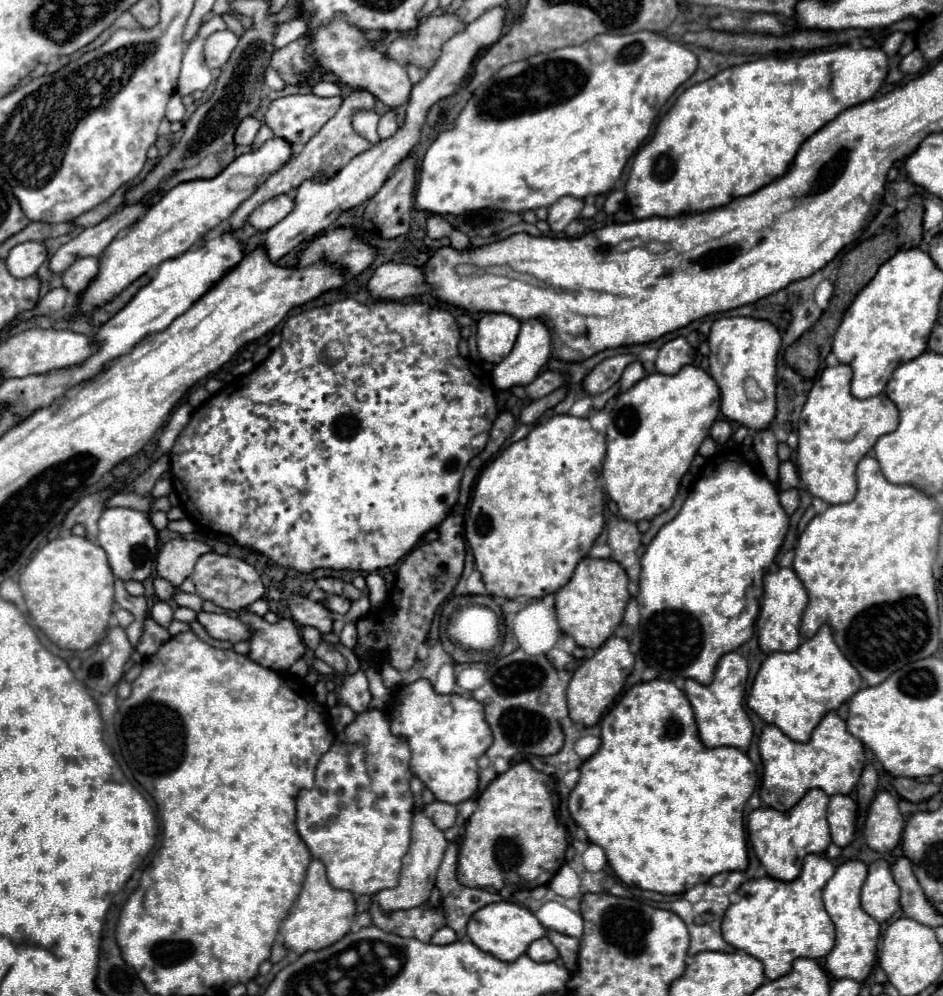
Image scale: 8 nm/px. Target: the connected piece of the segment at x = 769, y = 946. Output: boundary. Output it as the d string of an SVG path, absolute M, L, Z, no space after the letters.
M819 854L805 856L803 870L793 882L779 882L769 876L745 882L739 888L741 900L725 912L723 938L737 950L755 956L765 966L765 976L777 980L791 970L795 958L823 958L835 944L835 928L823 908L823 888L835 874L833 864Z

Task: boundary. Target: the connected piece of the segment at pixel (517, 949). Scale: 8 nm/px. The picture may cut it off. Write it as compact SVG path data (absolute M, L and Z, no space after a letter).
M495 902L495 904L487 904L479 908L479 912L471 916L467 924L467 936L479 950L495 956L497 960L513 962L521 954L525 954L527 946L533 940L539 940L545 936L545 928L543 924L539 924L535 914L527 910L525 906L513 904L513 902Z

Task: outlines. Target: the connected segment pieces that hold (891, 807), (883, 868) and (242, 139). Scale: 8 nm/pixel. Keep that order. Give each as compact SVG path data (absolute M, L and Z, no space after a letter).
M879 792L871 802L863 828L867 846L875 852L893 850L901 840L903 826L905 820L897 808L897 800L889 792Z
M877 860L869 866L867 880L861 888L861 906L877 922L887 922L899 908L899 886L893 882L885 860Z
M247 116L245 120L241 120L241 124L235 130L235 144L245 144L251 146L255 140L255 134L259 130L261 122L255 116Z

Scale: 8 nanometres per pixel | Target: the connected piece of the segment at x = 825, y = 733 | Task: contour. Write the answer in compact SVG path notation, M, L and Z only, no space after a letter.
M829 712L819 722L819 726L813 730L811 740L805 744L793 742L773 724L765 726L759 738L759 752L765 768L761 800L765 806L779 812L791 810L807 794L807 790L813 788L823 790L827 796L849 794L865 768L863 744L847 732L845 722L835 712Z

